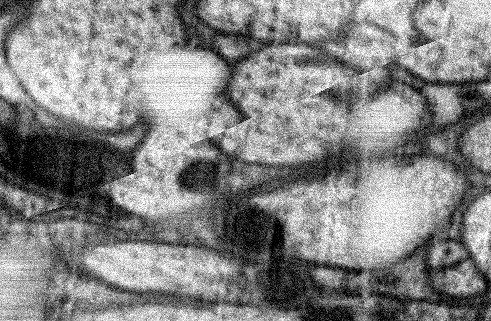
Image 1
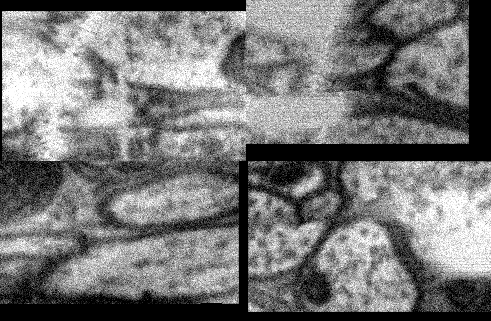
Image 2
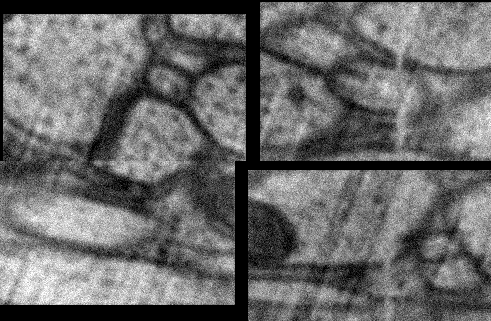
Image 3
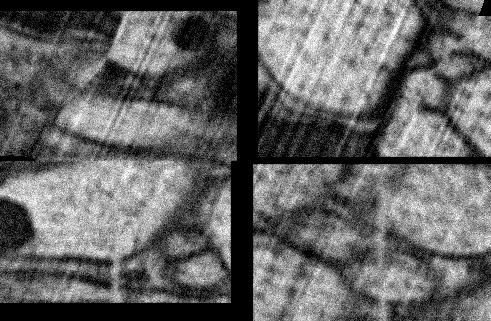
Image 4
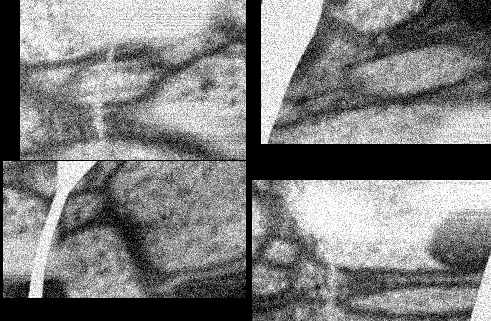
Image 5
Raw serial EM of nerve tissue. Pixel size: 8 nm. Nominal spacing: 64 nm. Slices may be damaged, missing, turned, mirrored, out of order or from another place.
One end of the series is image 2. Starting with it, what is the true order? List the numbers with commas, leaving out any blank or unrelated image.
2, 3, 5, 4, 1

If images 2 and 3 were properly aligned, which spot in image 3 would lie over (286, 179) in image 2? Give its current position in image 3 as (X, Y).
(198, 52)

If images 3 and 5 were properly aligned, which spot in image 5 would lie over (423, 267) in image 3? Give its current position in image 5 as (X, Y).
(297, 270)

